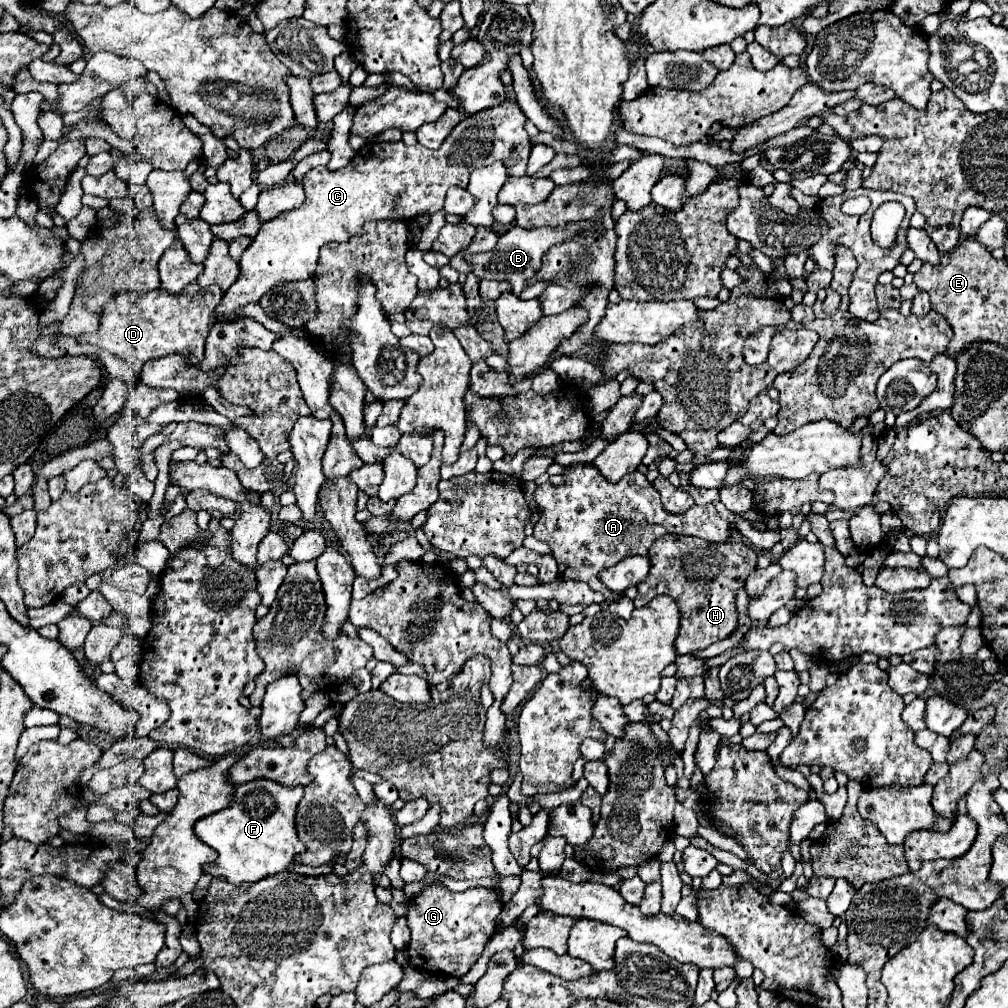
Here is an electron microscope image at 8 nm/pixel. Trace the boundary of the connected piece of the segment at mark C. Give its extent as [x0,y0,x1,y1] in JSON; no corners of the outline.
[216,102,530,322]

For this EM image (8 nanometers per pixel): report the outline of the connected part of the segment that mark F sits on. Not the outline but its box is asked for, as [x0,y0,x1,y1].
[194,778,306,884]

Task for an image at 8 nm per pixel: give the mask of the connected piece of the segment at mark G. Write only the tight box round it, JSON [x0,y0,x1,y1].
[408,884,502,978]

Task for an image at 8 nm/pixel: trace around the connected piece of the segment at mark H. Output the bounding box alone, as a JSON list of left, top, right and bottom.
[636,534,758,654]

